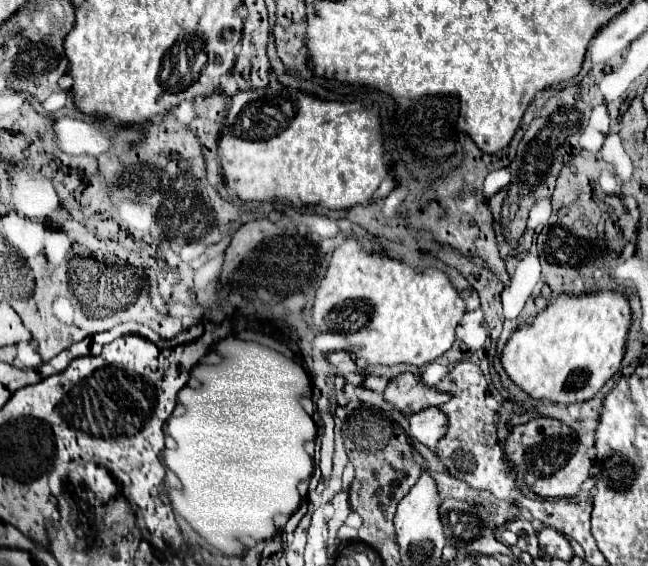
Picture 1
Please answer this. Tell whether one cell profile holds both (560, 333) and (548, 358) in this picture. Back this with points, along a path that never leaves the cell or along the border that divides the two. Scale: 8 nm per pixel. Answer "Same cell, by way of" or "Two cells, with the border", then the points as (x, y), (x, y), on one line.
Same cell, by way of (555, 346)

